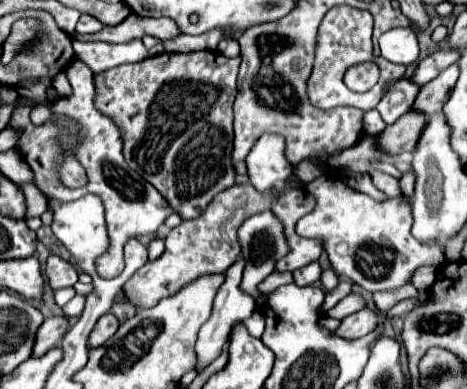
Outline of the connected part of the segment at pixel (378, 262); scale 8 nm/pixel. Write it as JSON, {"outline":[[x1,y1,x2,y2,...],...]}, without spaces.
{"outline":[[329,175,307,183,305,191,315,197,315,209,297,223,297,235,321,241,335,273,365,291,399,289,411,281,417,267,439,267,443,263,443,253,437,245,423,245,411,235,413,217,407,197,379,203]]}

